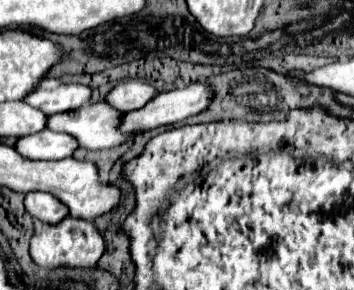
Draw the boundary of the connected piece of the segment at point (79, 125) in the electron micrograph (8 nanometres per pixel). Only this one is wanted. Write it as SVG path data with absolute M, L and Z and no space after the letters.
M106 102L84 104L84 108L76 108L76 112L50 116L48 130L76 136L82 148L102 150L118 146L128 138L128 134L118 130L120 118L122 114Z

